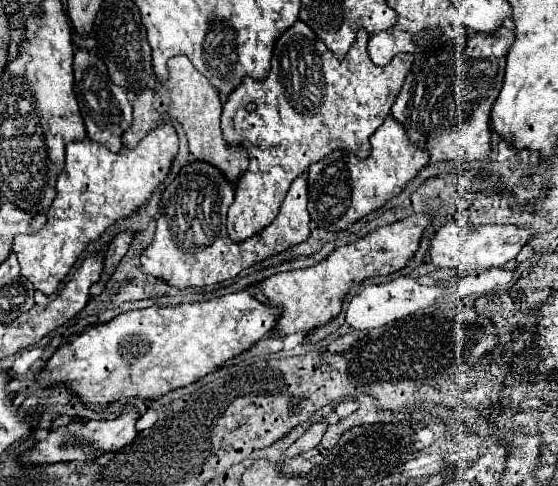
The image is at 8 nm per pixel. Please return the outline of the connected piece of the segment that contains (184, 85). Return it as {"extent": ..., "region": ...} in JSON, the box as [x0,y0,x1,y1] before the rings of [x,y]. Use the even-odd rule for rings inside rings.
{"extent":[124,53,248,181],"region":[[[184,53],[168,59],[168,79],[164,83],[156,83],[156,87],[146,87],[136,93],[132,107],[134,119],[124,133],[124,147],[134,147],[162,119],[178,119],[186,129],[190,153],[194,159],[202,159],[214,167],[220,167],[232,181],[236,181],[244,167],[248,167],[248,151],[238,145],[226,145],[224,141],[224,133],[220,129],[222,97],[218,89],[190,63]]]}

